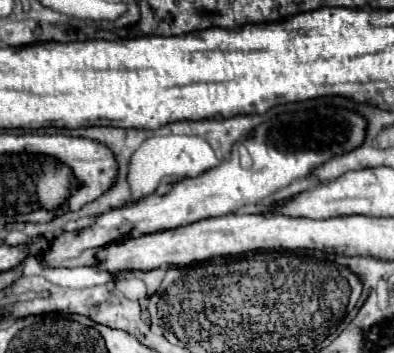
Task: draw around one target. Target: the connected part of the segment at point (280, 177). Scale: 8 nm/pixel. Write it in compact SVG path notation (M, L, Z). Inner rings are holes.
M319 104L297 112L277 114L275 118L259 124L253 134L233 144L231 156L219 166L195 176L183 178L175 188L165 194L149 194L139 202L127 204L123 208L109 210L95 220L93 228L83 228L75 232L63 232L51 244L51 252L43 256L43 262L49 266L93 266L97 248L103 248L111 242L143 236L159 230L177 228L211 216L225 216L235 208L261 204L277 190L293 184L295 180L309 178L311 172L335 156L347 154L361 148L367 134L367 120L351 108ZM239 156L249 156L251 166L243 168Z

